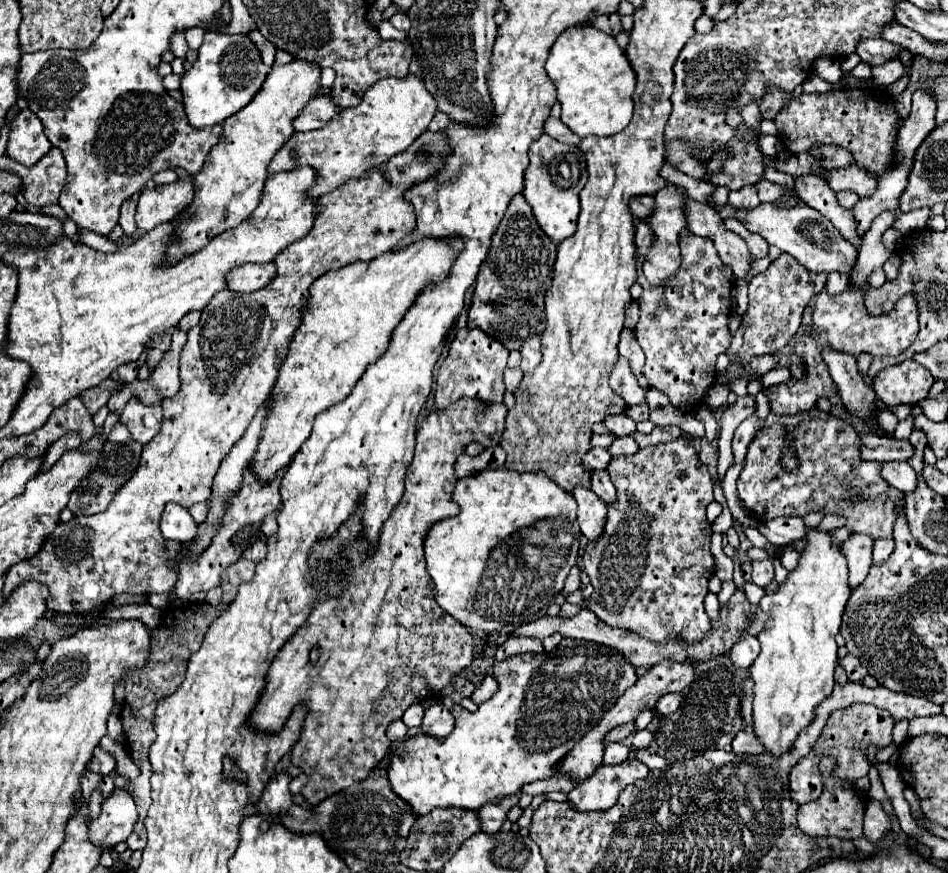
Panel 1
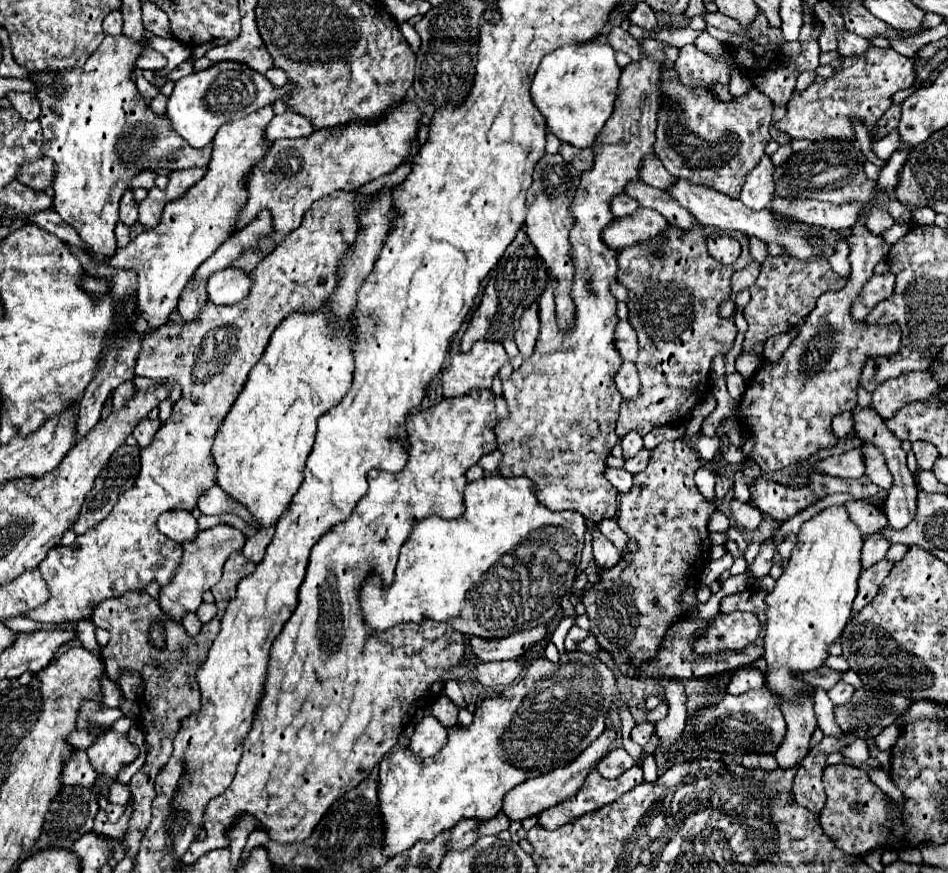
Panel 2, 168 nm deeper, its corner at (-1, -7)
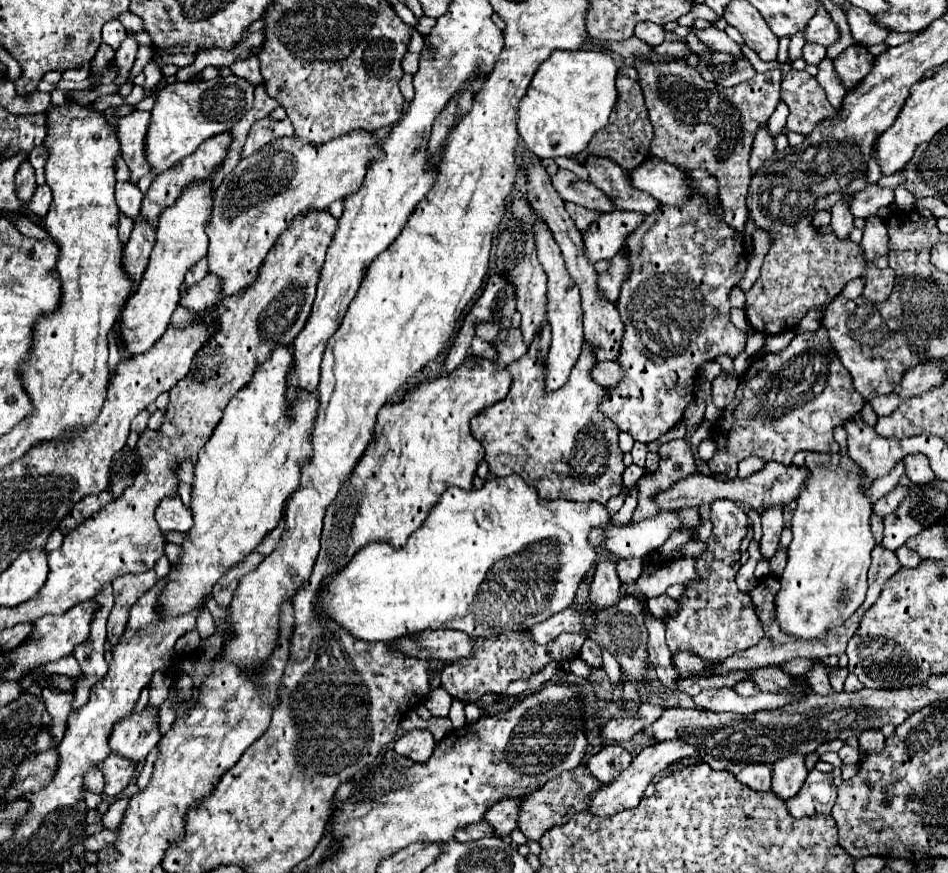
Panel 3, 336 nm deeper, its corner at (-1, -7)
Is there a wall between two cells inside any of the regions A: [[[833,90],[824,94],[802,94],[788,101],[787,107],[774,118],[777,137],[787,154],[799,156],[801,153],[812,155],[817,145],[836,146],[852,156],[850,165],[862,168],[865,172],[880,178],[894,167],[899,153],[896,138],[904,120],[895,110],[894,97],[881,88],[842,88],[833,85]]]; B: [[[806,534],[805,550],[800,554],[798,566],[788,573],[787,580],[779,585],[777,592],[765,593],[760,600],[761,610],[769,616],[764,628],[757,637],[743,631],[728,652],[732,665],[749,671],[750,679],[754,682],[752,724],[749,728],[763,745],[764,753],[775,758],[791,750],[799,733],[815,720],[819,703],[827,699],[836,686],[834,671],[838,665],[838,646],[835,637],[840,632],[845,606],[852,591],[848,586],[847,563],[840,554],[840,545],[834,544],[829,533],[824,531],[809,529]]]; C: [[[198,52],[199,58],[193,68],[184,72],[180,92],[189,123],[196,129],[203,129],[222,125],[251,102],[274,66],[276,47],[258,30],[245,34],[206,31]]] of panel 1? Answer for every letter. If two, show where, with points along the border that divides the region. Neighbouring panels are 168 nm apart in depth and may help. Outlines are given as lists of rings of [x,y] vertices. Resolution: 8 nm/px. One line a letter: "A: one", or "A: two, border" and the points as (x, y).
A: one
B: two, border (756, 637), (759, 650), (748, 670)
C: two, border (247, 33), (246, 35), (260, 53), (262, 61), (270, 67)

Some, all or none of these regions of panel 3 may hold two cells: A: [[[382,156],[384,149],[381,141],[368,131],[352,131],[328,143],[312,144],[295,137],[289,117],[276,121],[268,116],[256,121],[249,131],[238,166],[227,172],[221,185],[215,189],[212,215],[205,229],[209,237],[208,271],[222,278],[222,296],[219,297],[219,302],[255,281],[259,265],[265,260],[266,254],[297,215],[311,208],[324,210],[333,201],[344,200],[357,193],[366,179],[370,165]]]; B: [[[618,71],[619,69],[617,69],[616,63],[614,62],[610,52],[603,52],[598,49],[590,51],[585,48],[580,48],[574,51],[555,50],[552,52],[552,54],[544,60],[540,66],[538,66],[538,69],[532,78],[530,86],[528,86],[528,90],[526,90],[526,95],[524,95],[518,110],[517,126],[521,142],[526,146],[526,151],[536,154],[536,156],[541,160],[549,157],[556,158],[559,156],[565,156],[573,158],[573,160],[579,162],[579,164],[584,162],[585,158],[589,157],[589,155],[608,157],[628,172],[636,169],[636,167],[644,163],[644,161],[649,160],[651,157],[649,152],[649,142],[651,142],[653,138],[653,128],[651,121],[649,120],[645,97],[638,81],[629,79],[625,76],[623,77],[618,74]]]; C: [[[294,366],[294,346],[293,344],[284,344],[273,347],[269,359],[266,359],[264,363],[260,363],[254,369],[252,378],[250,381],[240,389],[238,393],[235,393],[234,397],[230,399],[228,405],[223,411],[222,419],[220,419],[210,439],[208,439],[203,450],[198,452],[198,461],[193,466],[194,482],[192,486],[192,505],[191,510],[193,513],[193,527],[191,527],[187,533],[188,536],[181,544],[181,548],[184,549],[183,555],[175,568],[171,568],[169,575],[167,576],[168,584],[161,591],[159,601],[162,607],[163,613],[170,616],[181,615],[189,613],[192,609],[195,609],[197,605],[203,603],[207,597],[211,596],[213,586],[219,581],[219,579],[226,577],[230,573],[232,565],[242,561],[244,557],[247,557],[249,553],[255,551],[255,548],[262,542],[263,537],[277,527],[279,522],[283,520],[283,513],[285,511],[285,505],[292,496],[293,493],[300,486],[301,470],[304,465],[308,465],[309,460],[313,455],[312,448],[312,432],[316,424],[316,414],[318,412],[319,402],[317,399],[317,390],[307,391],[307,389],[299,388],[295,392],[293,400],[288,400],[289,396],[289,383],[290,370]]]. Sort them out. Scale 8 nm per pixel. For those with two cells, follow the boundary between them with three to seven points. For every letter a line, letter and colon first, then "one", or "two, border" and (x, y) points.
A: two, border (294, 136), (275, 138), (248, 156), (241, 158)
B: two, border (618, 74), (615, 78), (616, 100), (606, 124), (590, 139), (581, 152), (572, 157)
C: one

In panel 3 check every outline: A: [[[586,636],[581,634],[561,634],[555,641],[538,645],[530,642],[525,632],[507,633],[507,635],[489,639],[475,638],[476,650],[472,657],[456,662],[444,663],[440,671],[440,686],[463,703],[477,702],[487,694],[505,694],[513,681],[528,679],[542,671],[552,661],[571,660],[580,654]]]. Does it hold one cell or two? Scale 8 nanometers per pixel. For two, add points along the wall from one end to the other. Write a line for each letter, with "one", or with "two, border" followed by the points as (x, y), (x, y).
A: one

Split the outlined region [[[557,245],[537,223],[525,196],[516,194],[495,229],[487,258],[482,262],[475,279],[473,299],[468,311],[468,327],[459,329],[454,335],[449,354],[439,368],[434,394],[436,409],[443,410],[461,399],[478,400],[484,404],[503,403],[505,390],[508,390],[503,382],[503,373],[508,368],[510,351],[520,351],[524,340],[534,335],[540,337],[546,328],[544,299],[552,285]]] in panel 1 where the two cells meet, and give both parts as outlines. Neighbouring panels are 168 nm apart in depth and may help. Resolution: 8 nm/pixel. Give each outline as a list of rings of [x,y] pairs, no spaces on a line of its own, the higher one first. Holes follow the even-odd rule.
[[[516,194],[495,229],[487,258],[475,279],[468,327],[483,330],[510,351],[520,351],[524,340],[543,335],[546,328],[544,299],[552,285],[557,245],[537,223],[525,196]]]
[[[470,327],[459,329],[450,347],[437,374],[436,409],[443,410],[461,399],[478,400],[484,404],[503,403],[505,390],[508,390],[503,382],[503,373],[508,368],[510,349],[483,330]]]

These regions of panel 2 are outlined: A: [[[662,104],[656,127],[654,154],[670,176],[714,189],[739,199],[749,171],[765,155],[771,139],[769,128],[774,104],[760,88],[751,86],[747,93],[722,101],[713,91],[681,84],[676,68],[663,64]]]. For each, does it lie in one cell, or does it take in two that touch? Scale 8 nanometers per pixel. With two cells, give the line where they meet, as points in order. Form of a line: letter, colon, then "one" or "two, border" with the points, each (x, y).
A: one

